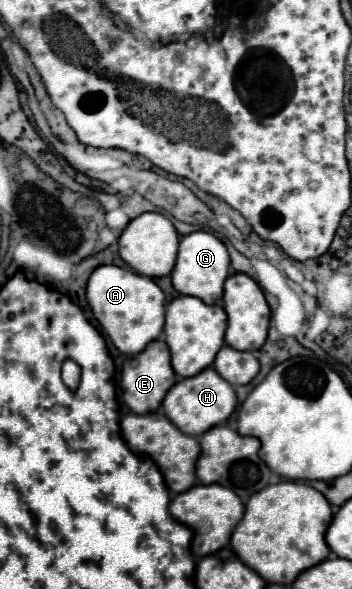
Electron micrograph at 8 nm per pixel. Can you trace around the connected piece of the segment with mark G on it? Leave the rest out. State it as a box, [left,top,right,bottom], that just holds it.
[171,230,229,304]

